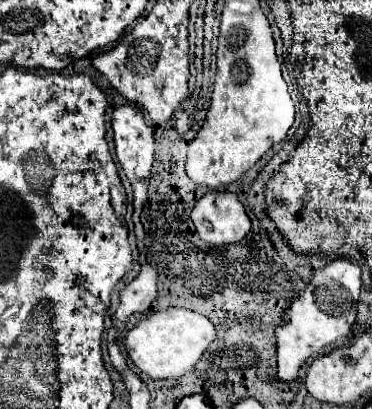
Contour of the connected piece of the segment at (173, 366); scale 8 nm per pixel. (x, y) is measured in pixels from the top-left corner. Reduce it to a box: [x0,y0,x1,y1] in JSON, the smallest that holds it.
[125,309,215,379]

